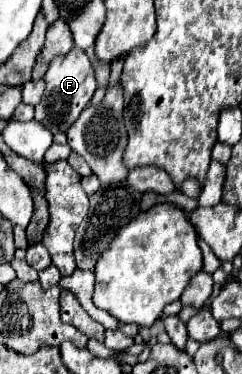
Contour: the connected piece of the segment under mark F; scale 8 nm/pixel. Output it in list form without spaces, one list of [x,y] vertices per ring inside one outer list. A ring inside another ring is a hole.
[[[72,48],[64,56],[56,56],[46,72],[46,92],[40,104],[36,106],[36,116],[40,122],[44,122],[50,130],[68,130],[72,122],[80,116],[80,112],[90,104],[92,94],[96,92],[96,78],[94,68],[88,58],[88,54],[80,48]]]

